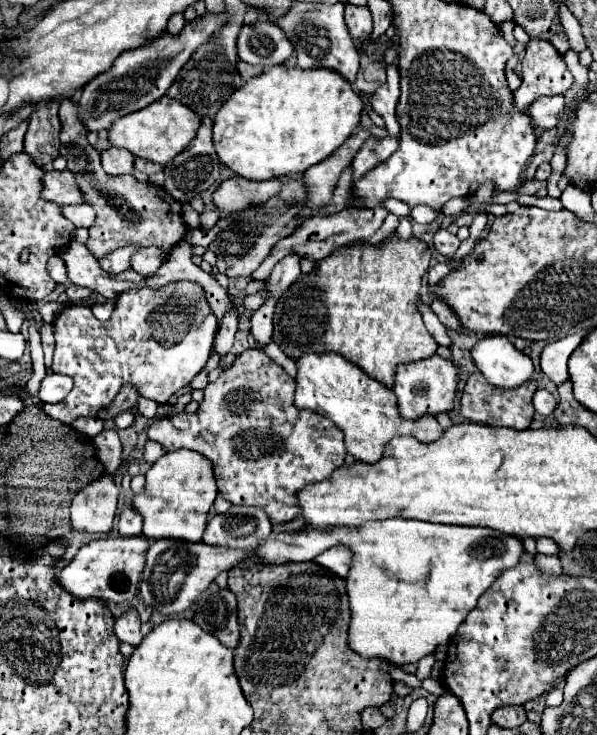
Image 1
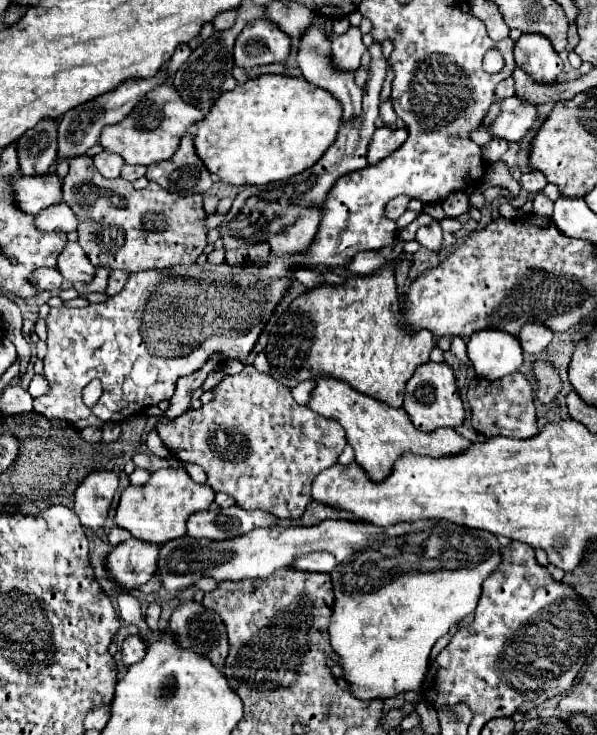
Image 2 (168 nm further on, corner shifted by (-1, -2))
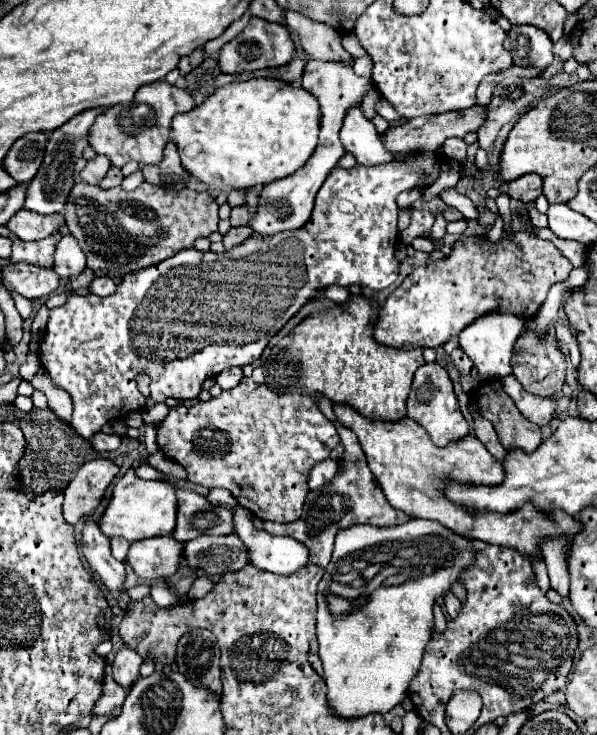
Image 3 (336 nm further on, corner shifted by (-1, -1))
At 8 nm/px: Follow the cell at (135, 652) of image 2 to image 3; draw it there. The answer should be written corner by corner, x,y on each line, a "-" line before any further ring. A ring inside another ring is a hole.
122,648
116,656
114,656
114,662
112,662
112,668
114,668
114,680
124,686
124,688
130,688
132,682
138,678
138,670
142,666
144,658
132,650
132,648

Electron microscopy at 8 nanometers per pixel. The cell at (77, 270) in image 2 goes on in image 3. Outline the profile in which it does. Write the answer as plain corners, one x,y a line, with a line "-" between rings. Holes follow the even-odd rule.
64,236
62,242
56,246
54,254
54,270
62,278
78,276
86,268
86,254
78,246
76,238

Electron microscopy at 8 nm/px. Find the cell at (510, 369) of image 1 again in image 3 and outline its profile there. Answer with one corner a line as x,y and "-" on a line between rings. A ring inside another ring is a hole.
486,314
484,318
478,318
466,330
462,330
460,348
476,364
482,378
504,378
512,374
514,344
522,334
522,328
524,328
524,320
512,318
512,314

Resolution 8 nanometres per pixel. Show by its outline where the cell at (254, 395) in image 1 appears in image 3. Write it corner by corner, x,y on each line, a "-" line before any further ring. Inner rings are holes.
242,378
236,388
224,390
218,398
198,402
194,406
176,406
170,410
162,428
158,428
160,450
182,464
188,480
204,488
230,490
240,506
250,510
260,520
294,522
300,518
304,498
308,494
308,474
314,464
330,458
332,448
340,444
338,430
304,394
276,394
266,384
254,384
252,378

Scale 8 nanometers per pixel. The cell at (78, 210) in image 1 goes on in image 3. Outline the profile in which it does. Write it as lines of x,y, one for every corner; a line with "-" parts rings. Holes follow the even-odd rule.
32,210
16,212
6,224
18,238
22,240
40,240
54,234
60,226
64,226
62,214
36,214

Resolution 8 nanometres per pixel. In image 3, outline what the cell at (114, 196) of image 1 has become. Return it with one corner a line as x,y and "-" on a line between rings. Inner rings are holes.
78,180
64,206
70,234
78,240
96,276
122,280
124,274
154,266
180,250
192,248
196,238
208,238
218,230
218,204
206,192
168,190
144,182
134,192
122,188
104,190

